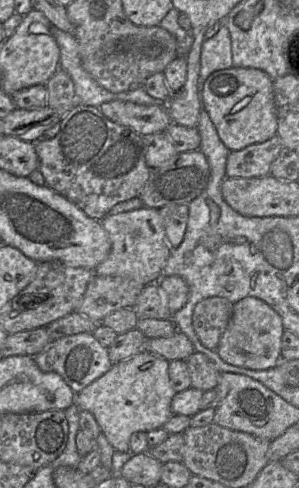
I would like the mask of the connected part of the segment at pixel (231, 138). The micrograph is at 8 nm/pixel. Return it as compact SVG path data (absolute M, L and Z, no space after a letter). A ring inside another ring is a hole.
M231 67L215 71L203 83L200 99L220 140L230 151L263 143L277 134L273 80L262 70Z

